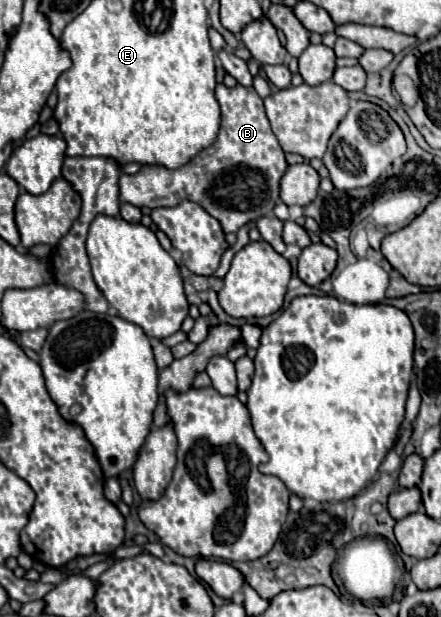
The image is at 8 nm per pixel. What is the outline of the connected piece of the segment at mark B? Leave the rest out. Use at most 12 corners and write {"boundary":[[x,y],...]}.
{"boundary":[[217,84],[217,140],[183,168],[141,166],[119,202],[187,198],[225,234],[269,216],[287,170],[263,100]]}

